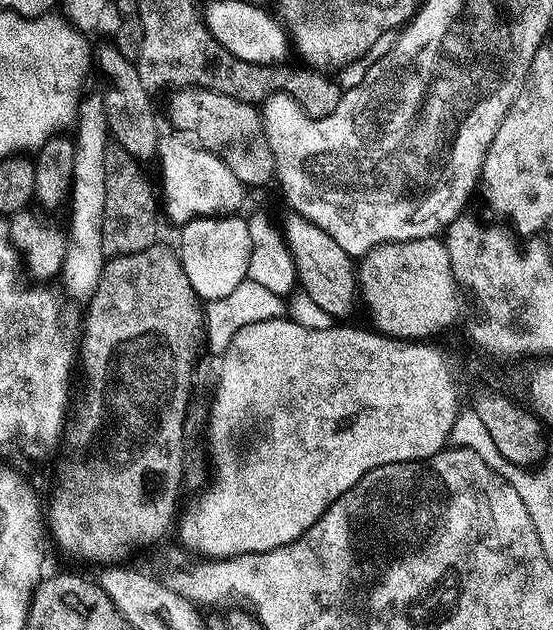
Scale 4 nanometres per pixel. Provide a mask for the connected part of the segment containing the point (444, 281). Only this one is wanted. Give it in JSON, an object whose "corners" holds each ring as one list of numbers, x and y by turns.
{"corners":[[442,238,414,239,404,243,383,243,375,247,357,263,358,294,361,303,371,314,374,330,390,339,431,341,434,335,447,331,463,315,463,299,459,283,455,280,453,265,449,265,449,253]]}

